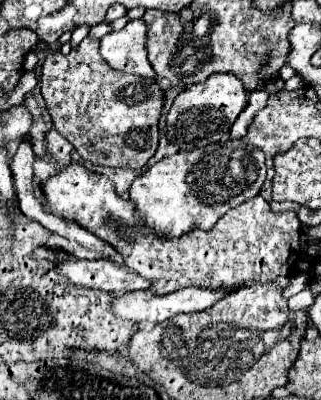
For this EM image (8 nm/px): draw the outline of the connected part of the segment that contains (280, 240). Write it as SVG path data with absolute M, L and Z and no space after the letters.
M71 163L71 165L63 167L61 171L57 171L45 183L43 197L45 197L47 205L59 217L79 223L83 229L91 231L99 239L113 245L115 251L123 255L123 263L129 269L133 269L135 273L139 273L141 277L145 277L153 283L151 291L157 295L173 293L173 291L179 291L185 287L221 289L221 287L239 287L239 285L243 287L249 283L269 283L279 277L287 277L293 271L295 261L301 257L301 249L299 249L301 221L297 217L297 211L289 209L289 211L273 213L269 209L269 203L261 195L241 203L235 209L229 209L217 221L217 225L213 225L213 229L209 229L209 231L193 229L185 237L177 237L177 239L153 237L153 233L149 233L149 229L145 229L145 225L141 225L141 221L137 221L137 213L133 213L133 203L129 199L119 197L115 193L115 185L105 175L91 173L79 163Z

